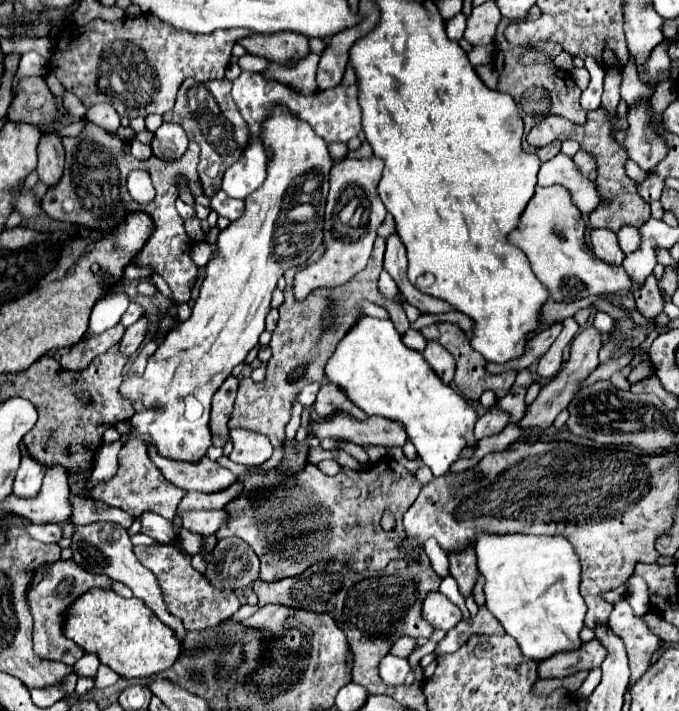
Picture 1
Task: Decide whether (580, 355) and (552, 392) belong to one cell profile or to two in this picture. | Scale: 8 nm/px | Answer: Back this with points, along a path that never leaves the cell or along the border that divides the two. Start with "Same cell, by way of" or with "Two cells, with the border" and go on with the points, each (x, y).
Same cell, by way of (565, 373)

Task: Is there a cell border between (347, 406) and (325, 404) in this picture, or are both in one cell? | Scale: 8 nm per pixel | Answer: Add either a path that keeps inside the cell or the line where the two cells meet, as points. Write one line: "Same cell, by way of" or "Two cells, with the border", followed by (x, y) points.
Same cell, by way of (326, 397)

